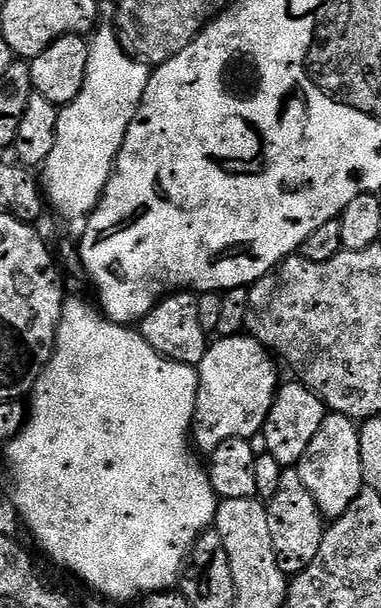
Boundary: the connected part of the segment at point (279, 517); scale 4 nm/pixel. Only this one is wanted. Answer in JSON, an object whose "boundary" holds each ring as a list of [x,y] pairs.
{"boundary":[[[287,466],[282,469],[278,489],[266,501],[269,514],[269,534],[273,537],[273,550],[277,554],[277,562],[284,576],[294,578],[304,572],[317,558],[317,550],[321,550],[325,518],[319,513],[317,502],[313,502],[313,494],[309,494],[309,486],[301,482],[298,467]]]}

